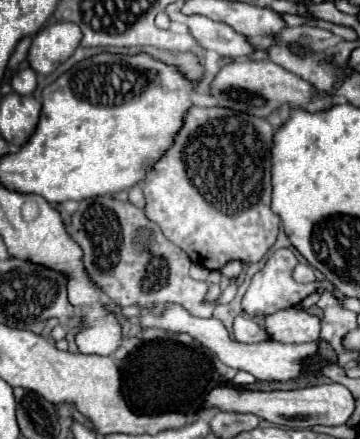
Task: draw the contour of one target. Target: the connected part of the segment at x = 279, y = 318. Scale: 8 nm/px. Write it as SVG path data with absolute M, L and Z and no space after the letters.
M286 308L270 316L268 334L284 344L302 344L320 338L320 320L304 310Z

